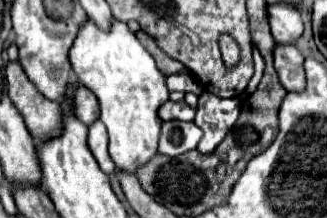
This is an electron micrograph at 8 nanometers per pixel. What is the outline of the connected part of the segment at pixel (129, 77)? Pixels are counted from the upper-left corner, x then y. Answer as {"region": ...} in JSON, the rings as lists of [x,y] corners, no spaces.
{"region":[[[88,17],[74,39],[68,57],[78,81],[88,87],[100,103],[100,121],[108,129],[108,153],[112,161],[120,171],[136,173],[144,161],[150,161],[156,155],[156,141],[162,125],[158,109],[168,101],[166,77],[156,69],[156,63],[128,25],[118,19],[112,19],[110,31],[102,31]]]}

